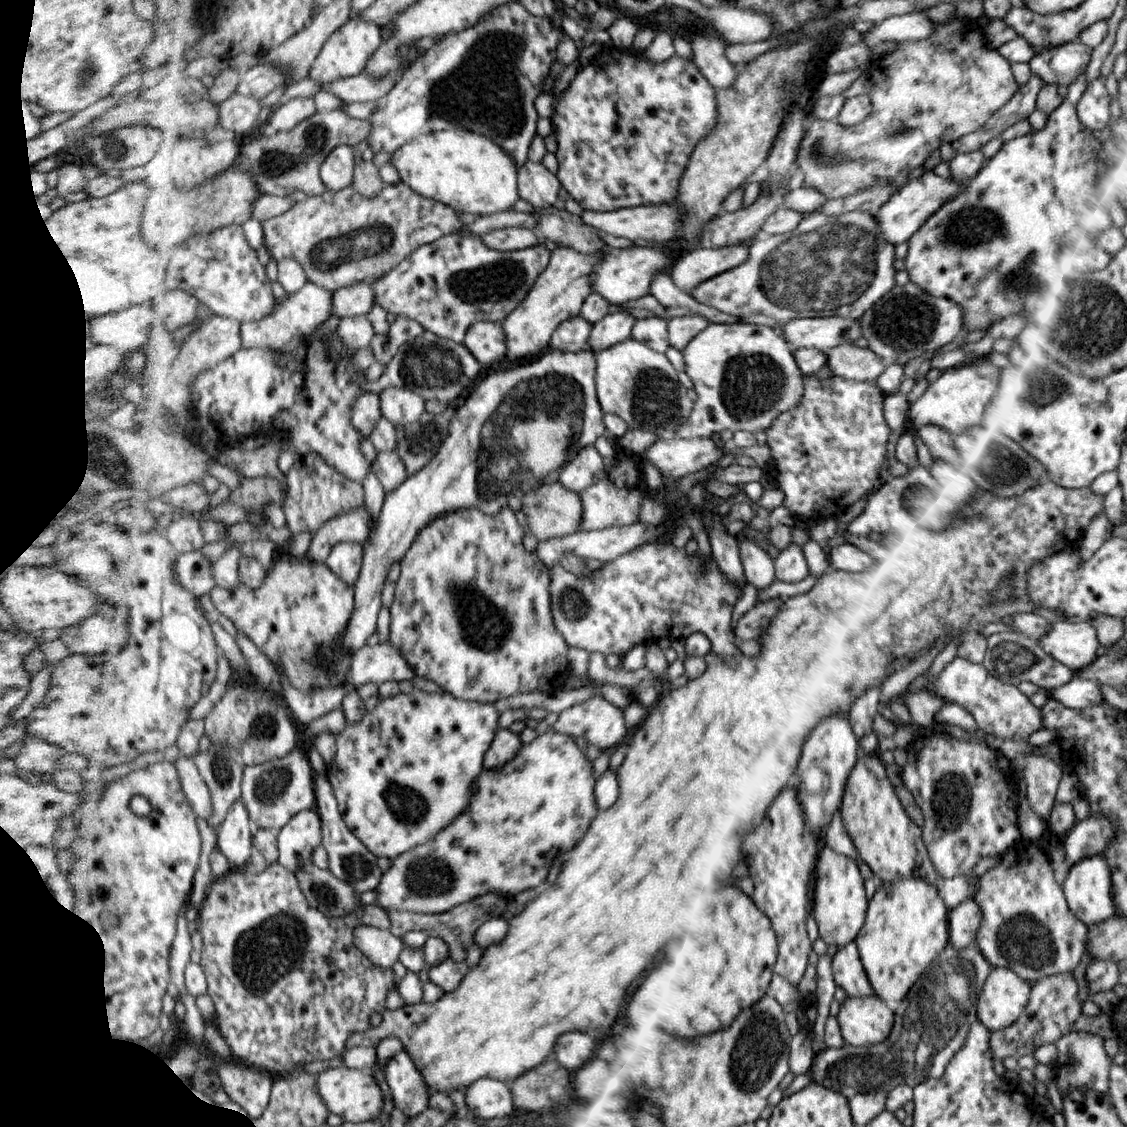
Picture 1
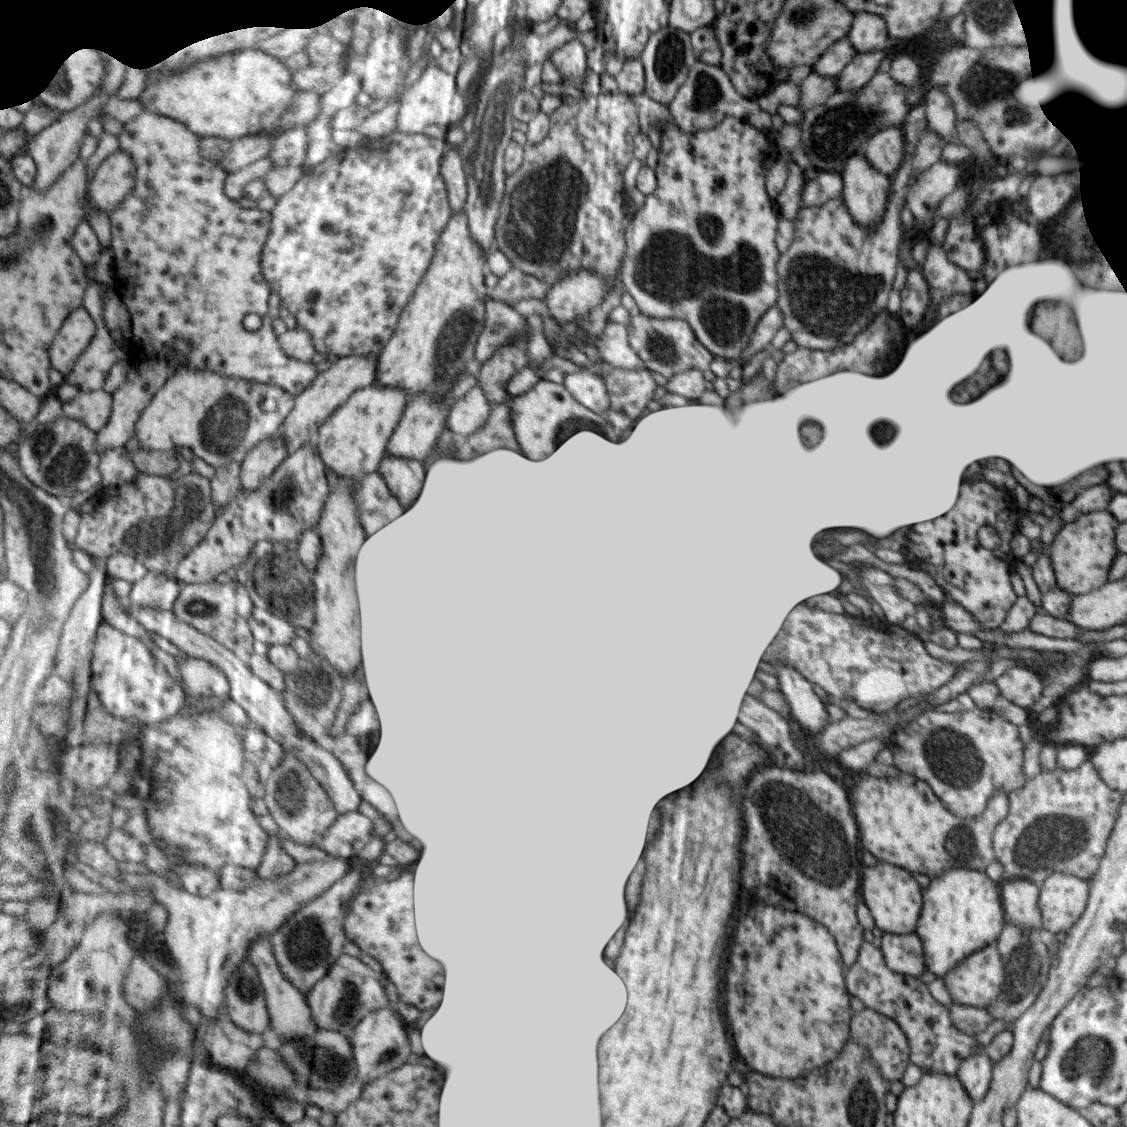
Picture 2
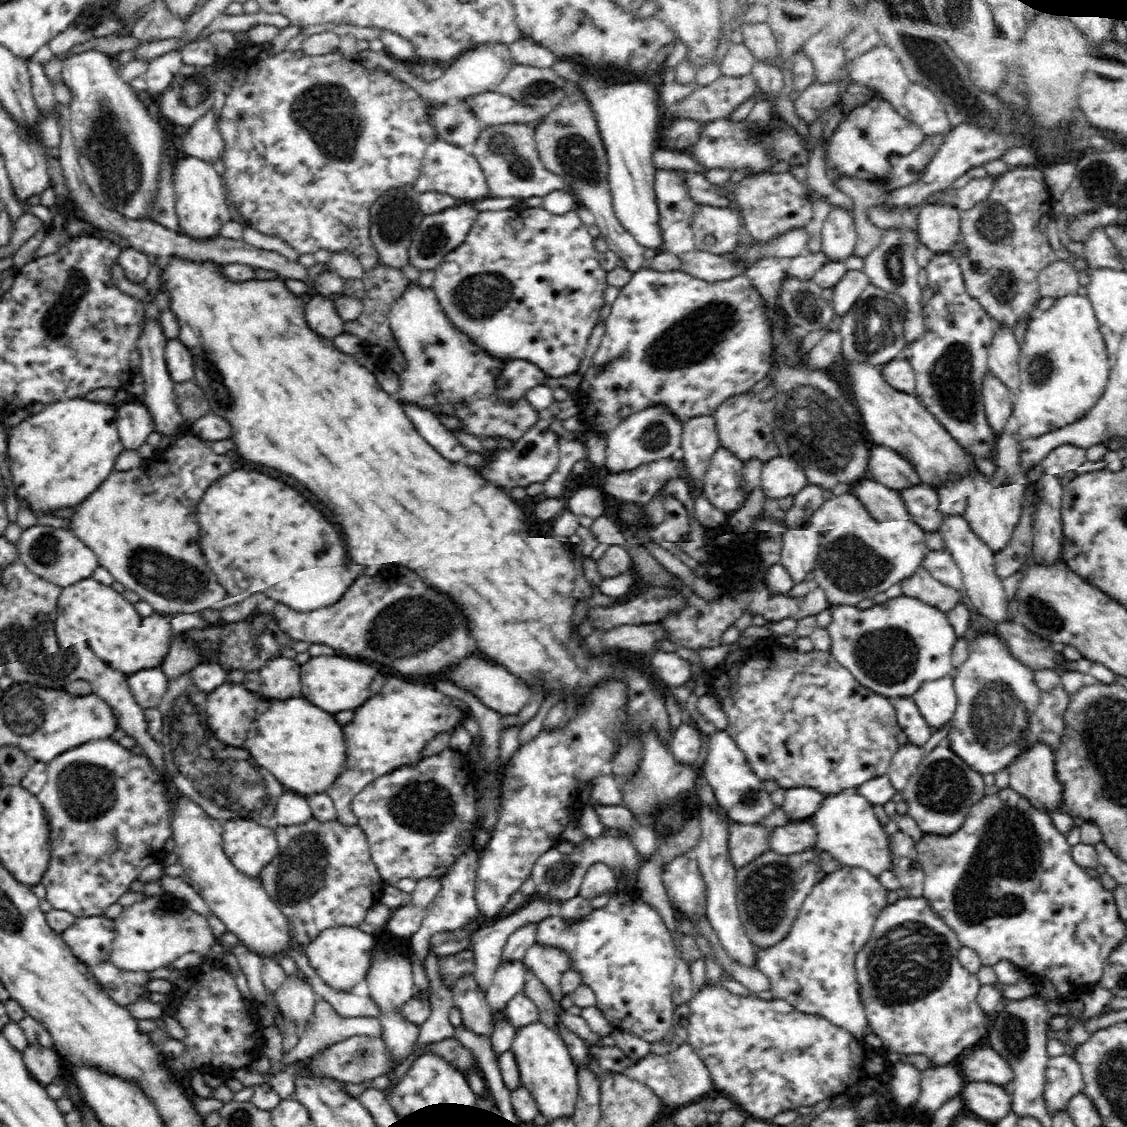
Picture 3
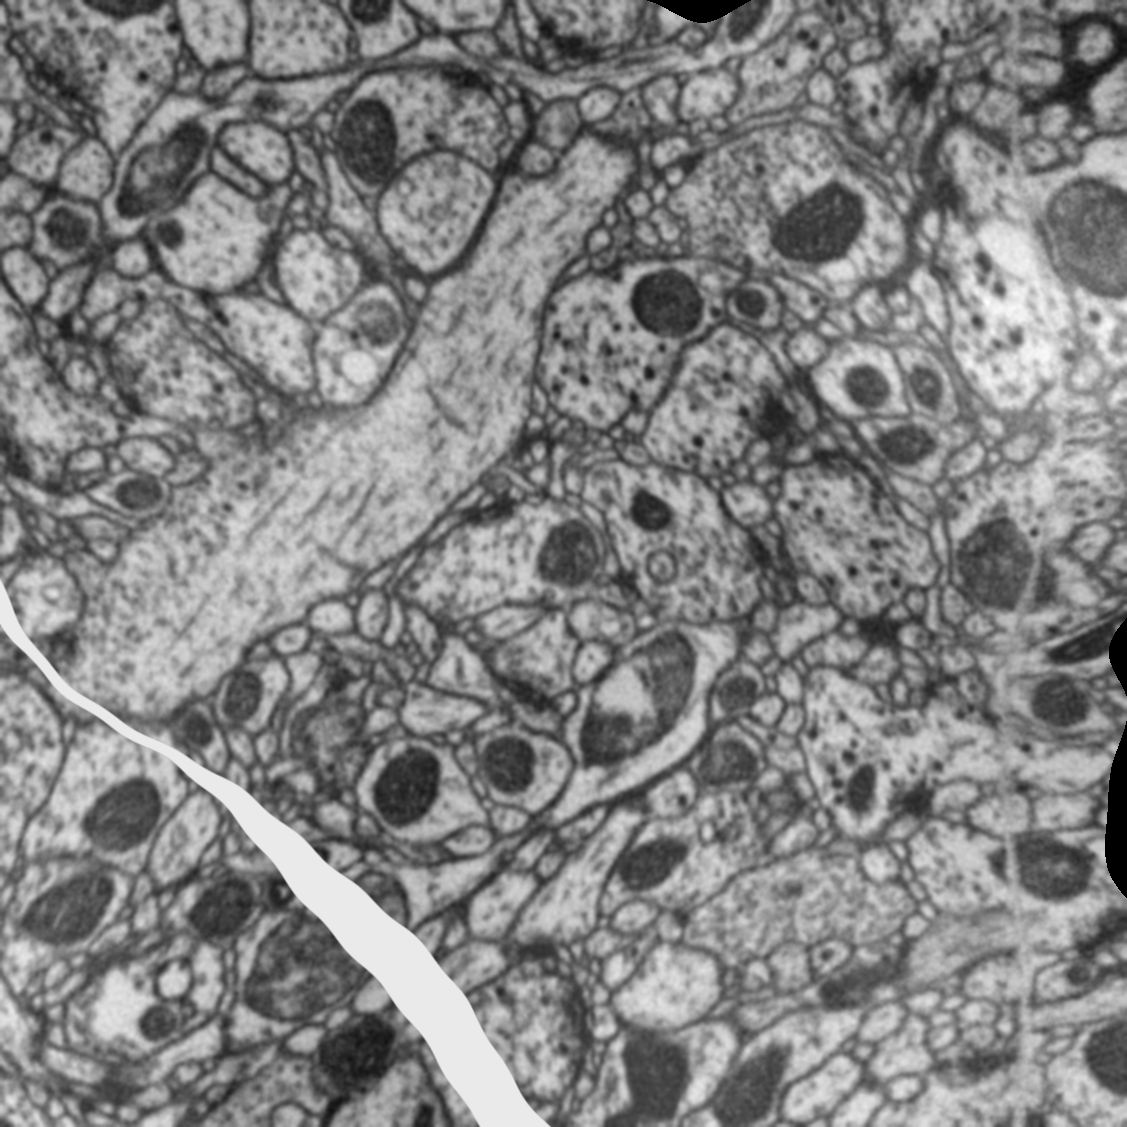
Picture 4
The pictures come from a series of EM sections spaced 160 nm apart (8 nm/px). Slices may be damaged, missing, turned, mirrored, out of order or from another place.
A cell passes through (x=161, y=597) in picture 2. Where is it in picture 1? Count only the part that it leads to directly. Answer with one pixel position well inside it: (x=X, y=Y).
(x=357, y=298)

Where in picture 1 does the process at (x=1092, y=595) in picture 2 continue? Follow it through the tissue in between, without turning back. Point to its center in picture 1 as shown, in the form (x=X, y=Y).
(x=1079, y=693)

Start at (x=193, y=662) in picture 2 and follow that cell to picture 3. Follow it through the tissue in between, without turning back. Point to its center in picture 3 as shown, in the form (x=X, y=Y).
(x=840, y=237)

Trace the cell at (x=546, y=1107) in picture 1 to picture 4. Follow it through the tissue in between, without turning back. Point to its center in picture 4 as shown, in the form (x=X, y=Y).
(x=557, y=126)

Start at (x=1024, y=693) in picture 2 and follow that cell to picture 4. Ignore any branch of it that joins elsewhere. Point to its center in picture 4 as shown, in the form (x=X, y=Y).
(x=80, y=377)

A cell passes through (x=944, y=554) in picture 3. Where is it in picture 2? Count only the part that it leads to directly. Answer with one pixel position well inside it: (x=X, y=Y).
(x=466, y=415)

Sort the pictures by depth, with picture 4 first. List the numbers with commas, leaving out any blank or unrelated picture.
4, 1, 3, 2

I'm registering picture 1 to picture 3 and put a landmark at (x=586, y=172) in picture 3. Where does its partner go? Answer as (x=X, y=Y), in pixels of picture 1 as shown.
(x=302, y=709)

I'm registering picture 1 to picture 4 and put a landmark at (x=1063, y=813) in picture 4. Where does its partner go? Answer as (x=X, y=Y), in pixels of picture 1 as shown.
(x=101, y=322)

